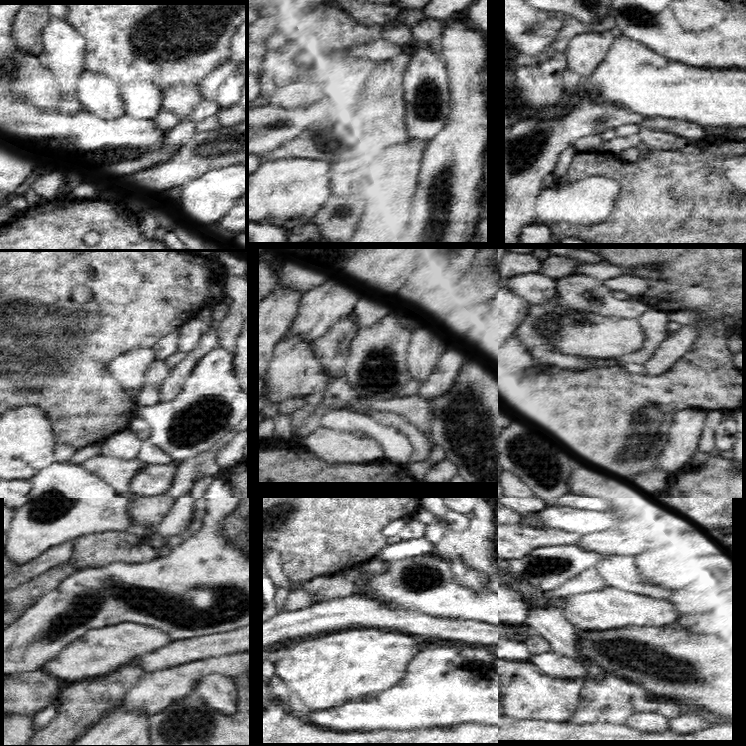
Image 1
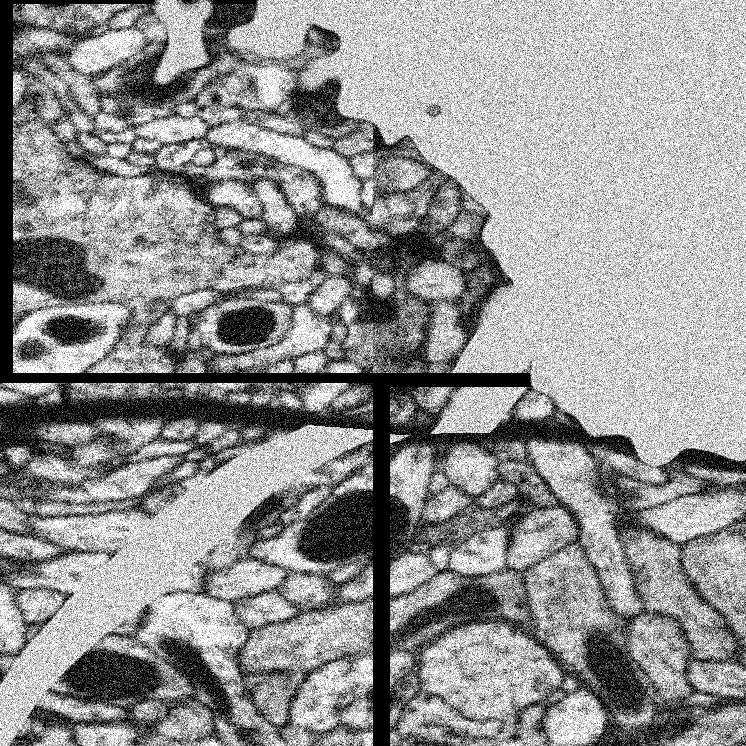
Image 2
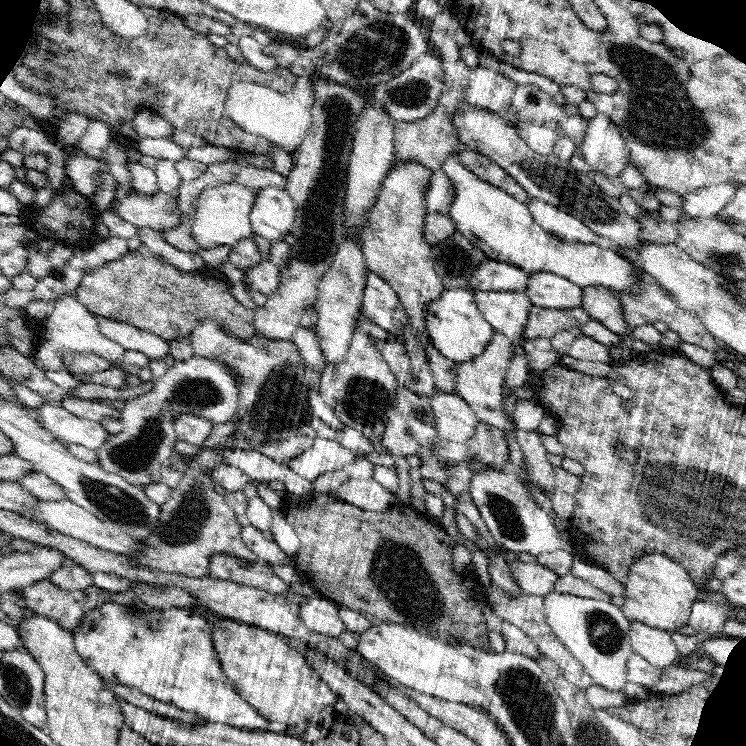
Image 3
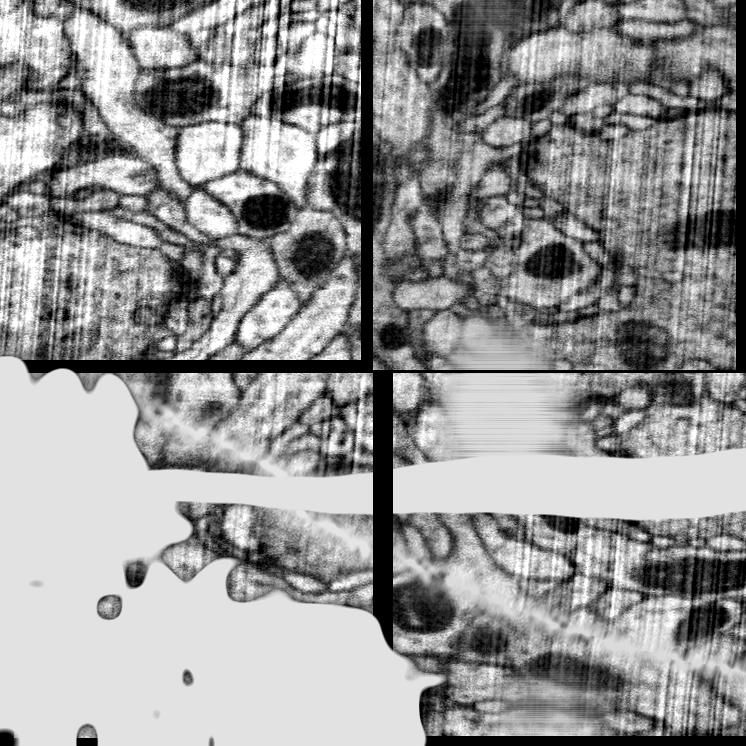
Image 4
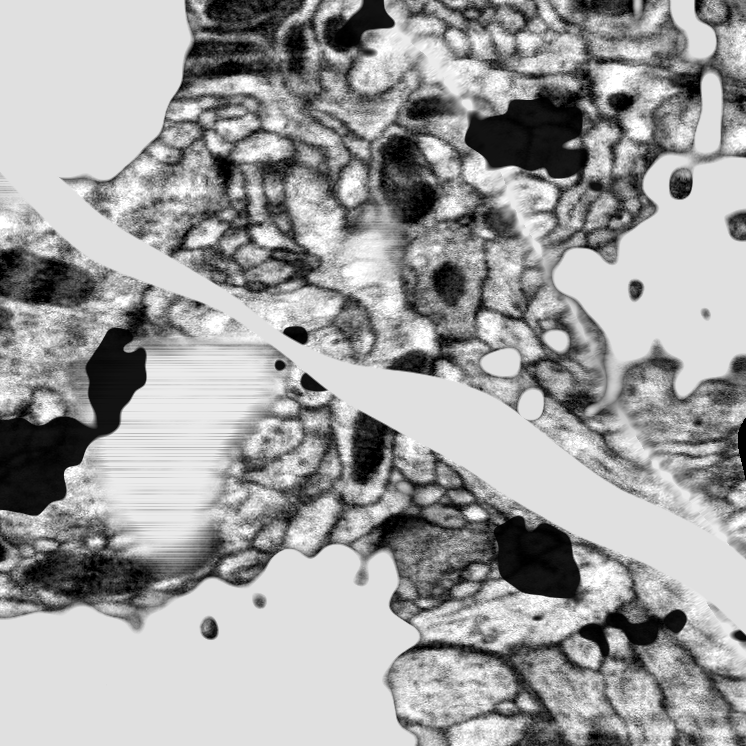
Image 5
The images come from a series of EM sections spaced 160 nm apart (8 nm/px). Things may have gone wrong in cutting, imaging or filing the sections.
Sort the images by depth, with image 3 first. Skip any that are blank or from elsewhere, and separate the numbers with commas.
3, 1, 4, 5, 2

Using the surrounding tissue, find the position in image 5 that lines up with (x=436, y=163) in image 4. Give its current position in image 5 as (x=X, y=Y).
(x=323, y=170)

